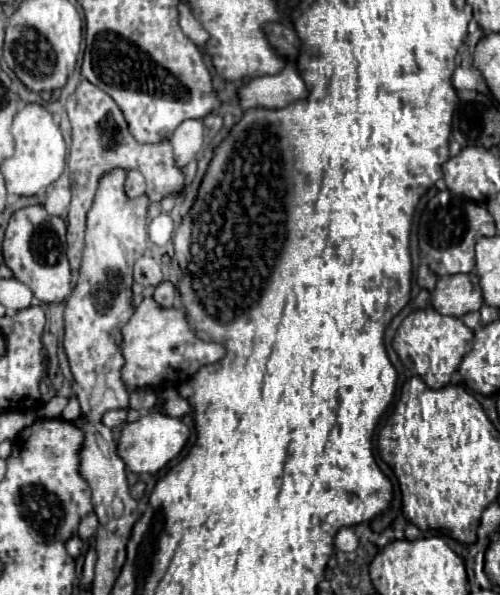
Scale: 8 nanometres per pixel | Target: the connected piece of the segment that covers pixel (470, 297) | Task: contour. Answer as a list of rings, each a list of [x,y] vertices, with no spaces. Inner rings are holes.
[[[473,272],[441,276],[437,280],[437,288],[431,294],[431,304],[439,314],[457,318],[465,316],[467,312],[479,310],[483,296],[477,276]]]

